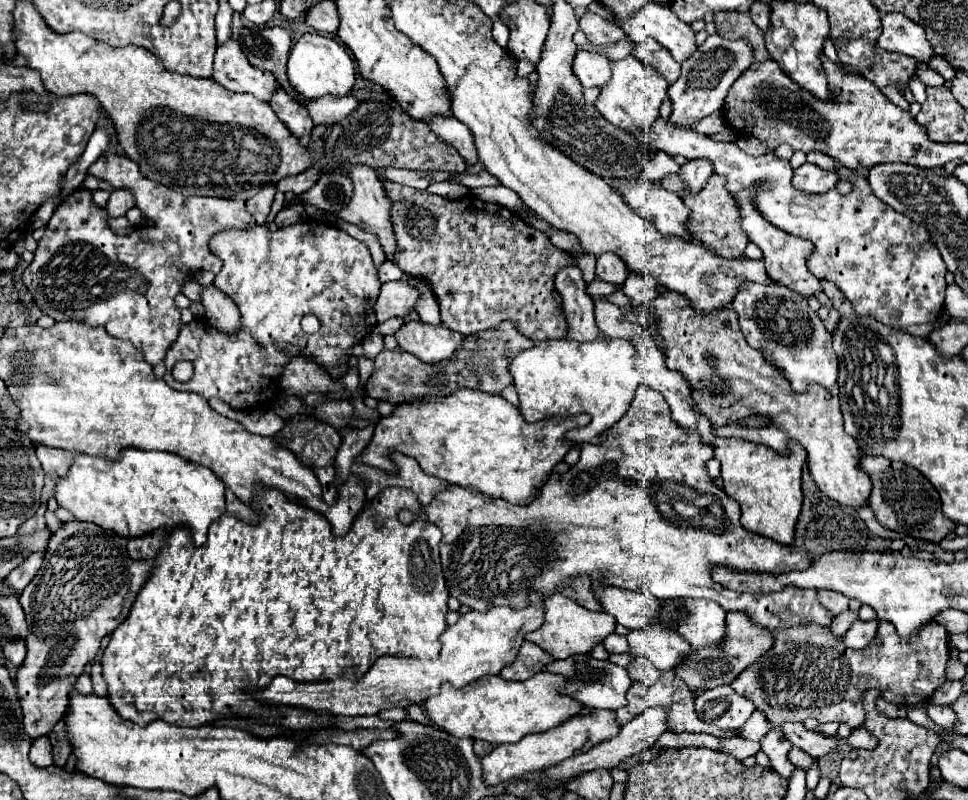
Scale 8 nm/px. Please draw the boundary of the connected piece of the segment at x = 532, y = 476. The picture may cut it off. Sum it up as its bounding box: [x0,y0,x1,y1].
[358,388,588,504]

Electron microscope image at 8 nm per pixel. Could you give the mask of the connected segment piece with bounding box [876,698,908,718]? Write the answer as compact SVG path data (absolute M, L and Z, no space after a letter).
M880 698L876 706L878 706L878 710L880 710L882 714L886 714L886 716L890 716L890 718L906 718L906 710L908 710L908 708L902 708L902 706L896 706L896 704L886 704L884 698Z

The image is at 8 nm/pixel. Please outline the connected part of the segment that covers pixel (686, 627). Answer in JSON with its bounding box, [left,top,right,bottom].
[678,600,726,648]

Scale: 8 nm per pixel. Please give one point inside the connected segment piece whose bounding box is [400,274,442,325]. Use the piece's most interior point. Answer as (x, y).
(427, 307)

